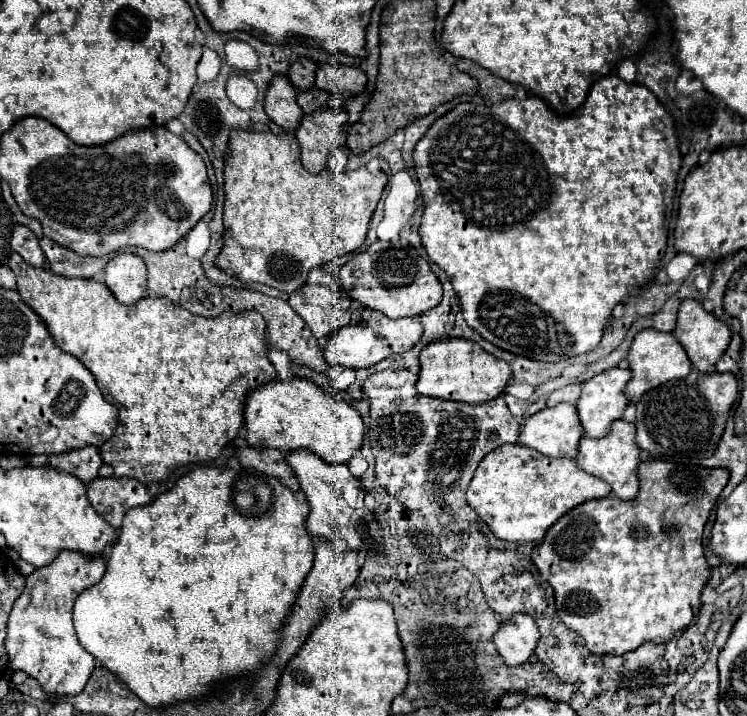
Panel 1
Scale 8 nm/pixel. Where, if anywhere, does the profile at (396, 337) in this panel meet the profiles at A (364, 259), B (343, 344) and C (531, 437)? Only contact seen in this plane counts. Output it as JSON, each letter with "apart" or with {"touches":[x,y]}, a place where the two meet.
{"A":{"touches":[395,317]},"B":{"touches":[377,335]},"C":"apart"}

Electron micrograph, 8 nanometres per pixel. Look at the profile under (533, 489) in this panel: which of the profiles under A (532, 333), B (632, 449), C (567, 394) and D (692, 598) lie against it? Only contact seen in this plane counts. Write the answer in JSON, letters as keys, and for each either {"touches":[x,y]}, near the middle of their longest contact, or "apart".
{"A":"apart","B":{"touches":[593,475]},"C":"apart","D":{"touches":[571,509]}}

